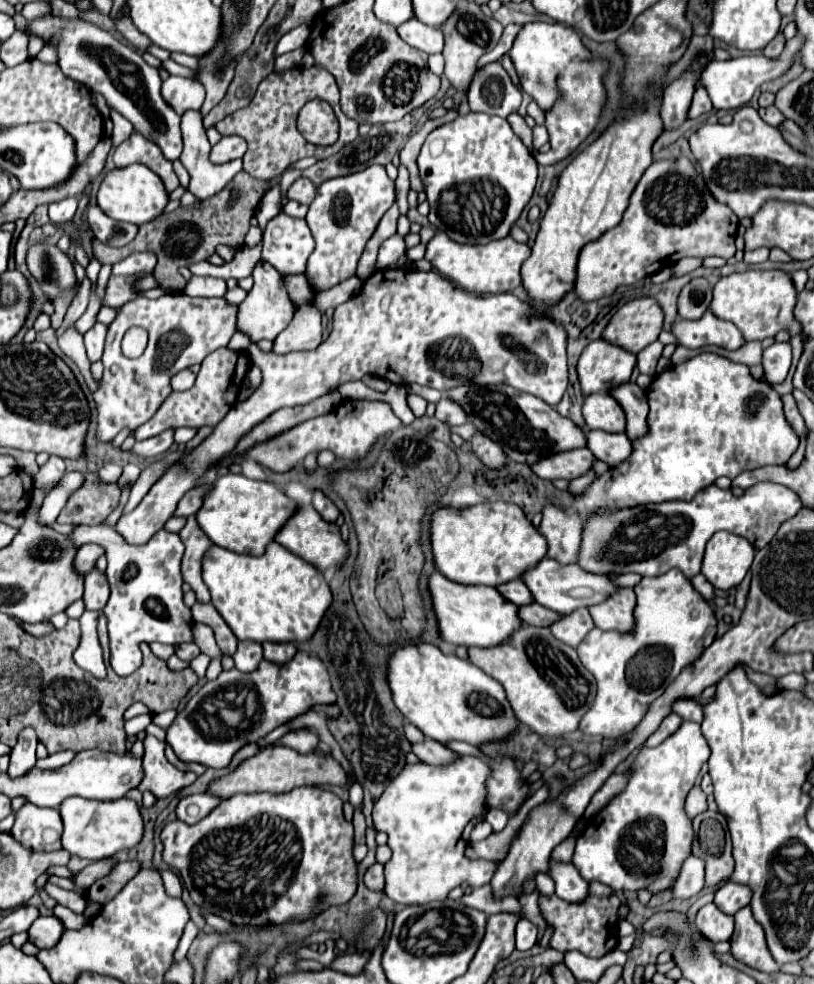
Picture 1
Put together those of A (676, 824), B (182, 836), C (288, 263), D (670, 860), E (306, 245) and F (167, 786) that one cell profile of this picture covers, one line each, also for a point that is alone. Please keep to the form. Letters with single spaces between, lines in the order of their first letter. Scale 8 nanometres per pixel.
A D
B
C E
F

